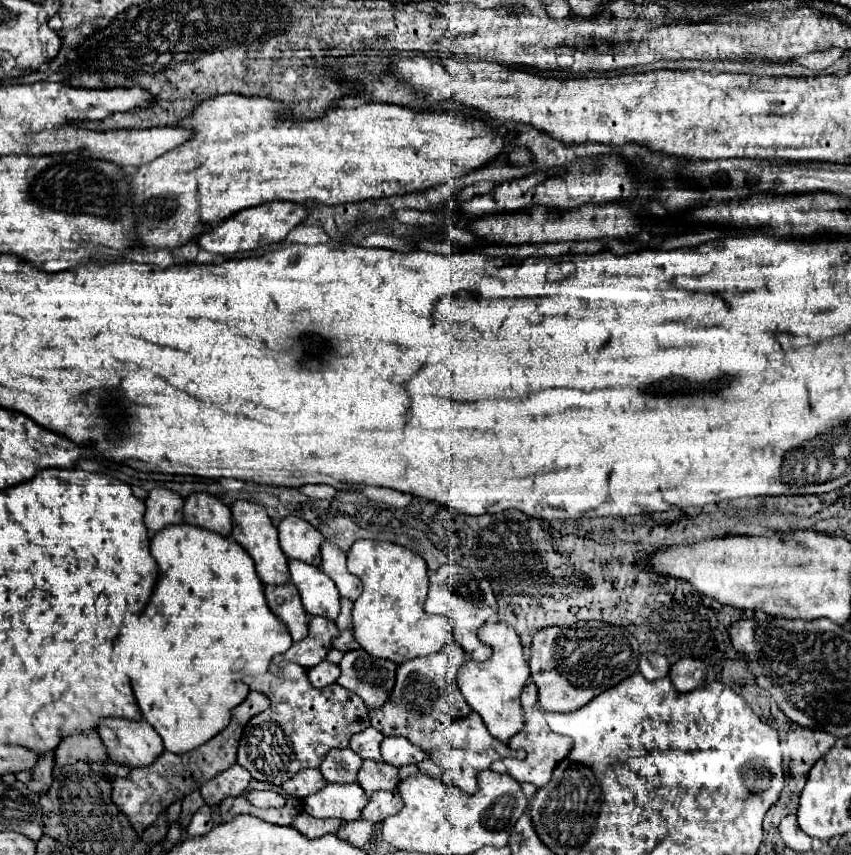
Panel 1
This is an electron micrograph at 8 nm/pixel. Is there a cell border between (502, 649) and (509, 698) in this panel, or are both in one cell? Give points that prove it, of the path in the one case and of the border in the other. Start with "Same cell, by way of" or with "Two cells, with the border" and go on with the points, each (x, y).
Same cell, by way of (505, 674)

